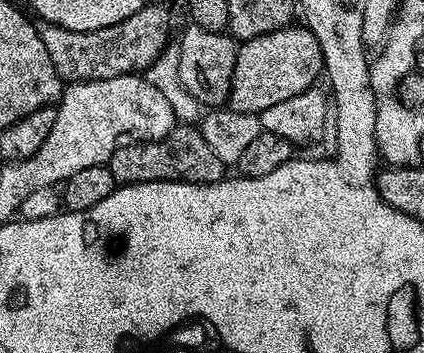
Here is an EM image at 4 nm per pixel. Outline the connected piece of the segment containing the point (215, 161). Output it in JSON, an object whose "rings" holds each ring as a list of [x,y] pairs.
{"rings":[[[177,125],[173,131],[162,139],[150,143],[132,143],[123,145],[116,151],[107,164],[111,169],[111,177],[115,177],[118,185],[126,183],[150,183],[151,181],[171,181],[172,183],[219,183],[226,178],[227,165],[219,161],[219,157],[207,141],[203,141],[200,130],[193,125]]]}

